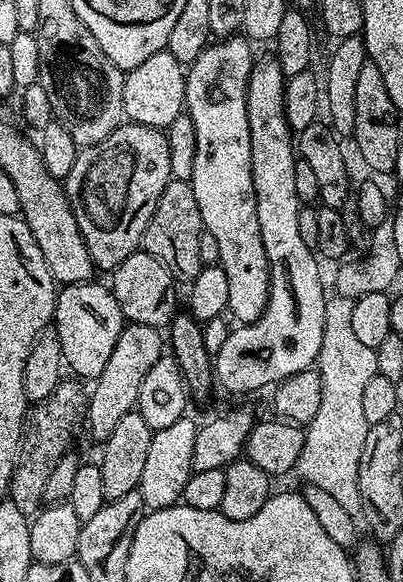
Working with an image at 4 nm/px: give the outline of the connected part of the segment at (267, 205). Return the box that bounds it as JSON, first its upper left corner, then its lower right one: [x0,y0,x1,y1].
[213,58,328,392]

